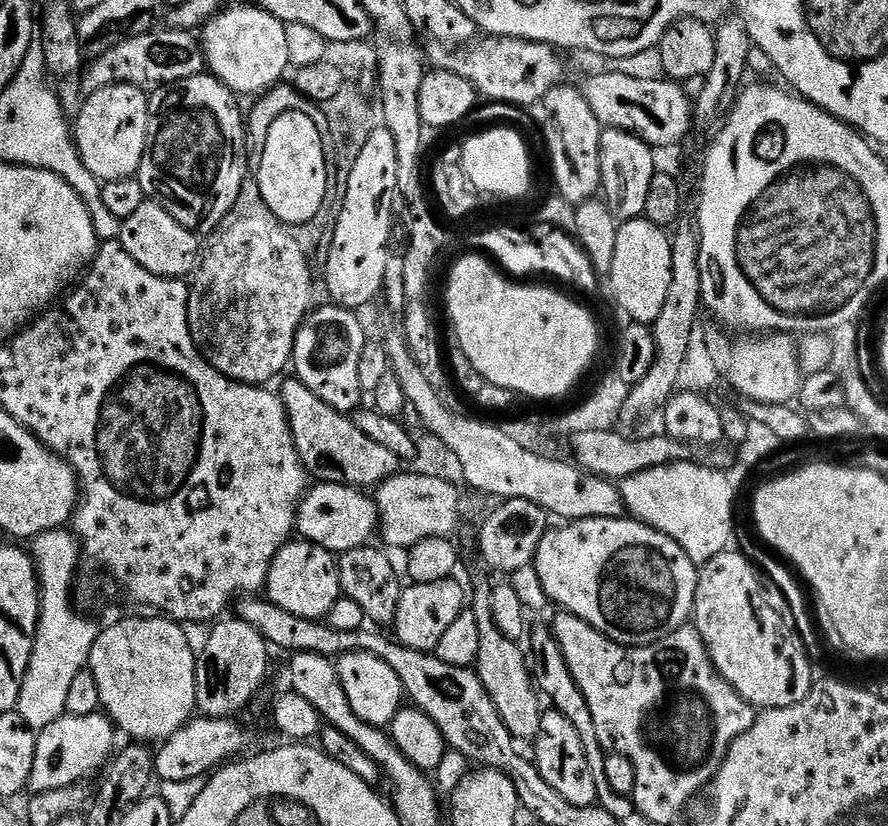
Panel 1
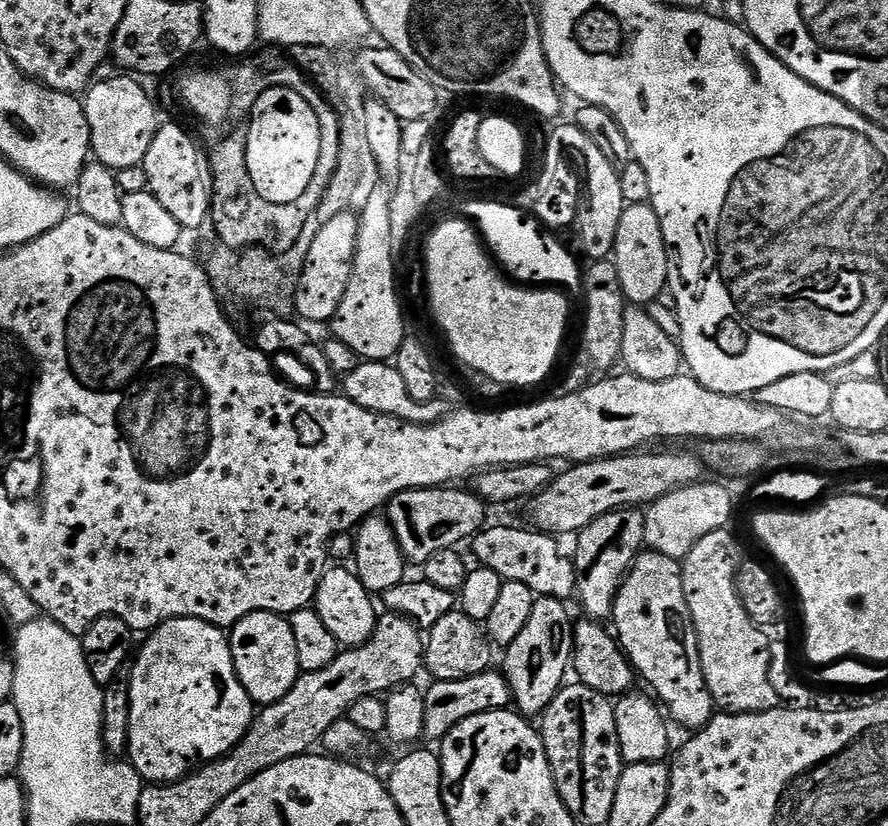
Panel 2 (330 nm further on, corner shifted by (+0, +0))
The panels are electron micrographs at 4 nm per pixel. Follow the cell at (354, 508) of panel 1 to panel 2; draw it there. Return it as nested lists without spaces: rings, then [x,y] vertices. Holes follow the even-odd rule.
[[[437,486],[434,488],[411,488],[408,492],[400,492],[386,505],[386,519],[391,526],[392,532],[396,535],[396,541],[400,544],[400,549],[405,561],[409,565],[416,564],[422,566],[436,551],[456,548],[460,543],[467,541],[476,535],[481,528],[485,527],[484,511],[486,505],[475,491],[463,492],[460,486]]]

